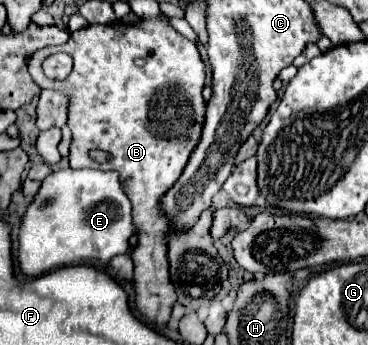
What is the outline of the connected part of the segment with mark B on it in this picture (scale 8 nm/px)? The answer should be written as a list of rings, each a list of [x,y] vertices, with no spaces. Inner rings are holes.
[[[161,18],[139,20],[137,24],[91,24],[71,32],[69,42],[63,46],[47,46],[37,50],[29,60],[29,74],[41,88],[63,92],[69,100],[67,126],[73,134],[69,152],[71,168],[97,168],[119,172],[119,182],[123,184],[123,190],[133,204],[133,224],[137,228],[137,248],[131,254],[135,264],[135,308],[145,320],[153,322],[159,328],[165,328],[171,318],[171,310],[177,296],[169,278],[167,264],[165,234],[169,230],[169,224],[159,212],[159,198],[163,196],[163,192],[167,192],[167,188],[171,188],[171,184],[175,184],[179,172],[183,172],[183,164],[187,164],[187,156],[191,154],[191,148],[195,148],[203,124],[205,100],[201,96],[201,90],[205,84],[205,66],[201,62],[195,42],[187,40]],[[55,50],[67,52],[73,58],[73,72],[65,80],[49,80],[41,70],[43,60]],[[95,148],[109,152],[111,160],[107,164],[95,164],[89,158],[89,150]]]

